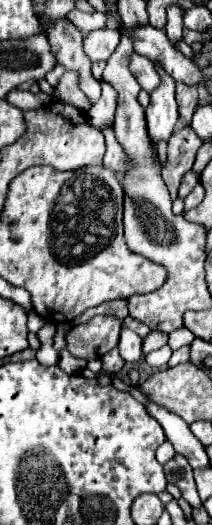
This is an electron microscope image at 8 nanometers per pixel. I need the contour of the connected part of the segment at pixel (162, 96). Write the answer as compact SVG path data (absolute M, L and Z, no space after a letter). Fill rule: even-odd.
M154 64L160 76L160 88L150 94L150 104L146 108L146 124L152 142L168 140L176 122L178 122L178 106L176 106L176 84L172 76L166 76L166 70L160 64Z

